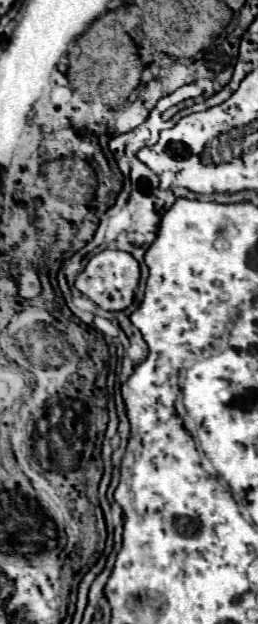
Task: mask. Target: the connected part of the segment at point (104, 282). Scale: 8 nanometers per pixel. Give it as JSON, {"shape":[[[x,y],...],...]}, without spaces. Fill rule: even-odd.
{"shape":[[[102,250],[100,254],[96,254],[88,260],[88,266],[76,278],[74,286],[84,296],[88,296],[92,302],[96,302],[102,310],[120,312],[132,304],[138,282],[140,282],[140,266],[134,256],[130,256],[128,252],[122,252],[122,250]]]}

